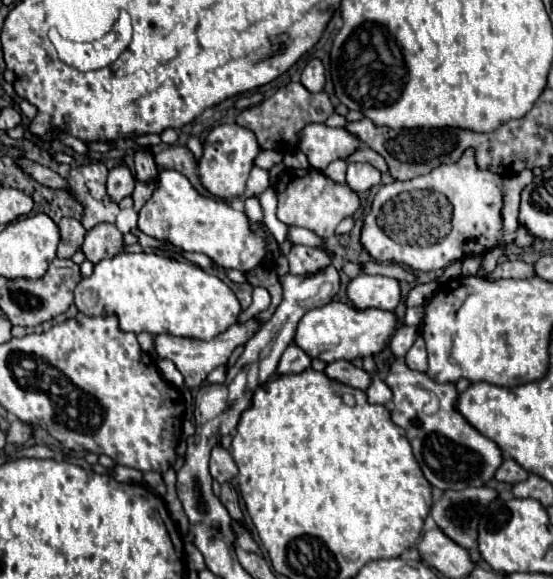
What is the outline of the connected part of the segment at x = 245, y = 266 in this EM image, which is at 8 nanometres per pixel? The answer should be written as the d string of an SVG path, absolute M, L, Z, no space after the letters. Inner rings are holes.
M169 169L159 171L159 187L139 211L139 225L145 235L159 241L169 241L183 251L205 253L221 269L239 269L243 273L257 267L271 265L267 253L267 237L271 235L265 225L251 229L245 213L231 209L223 199L199 195L185 175Z

